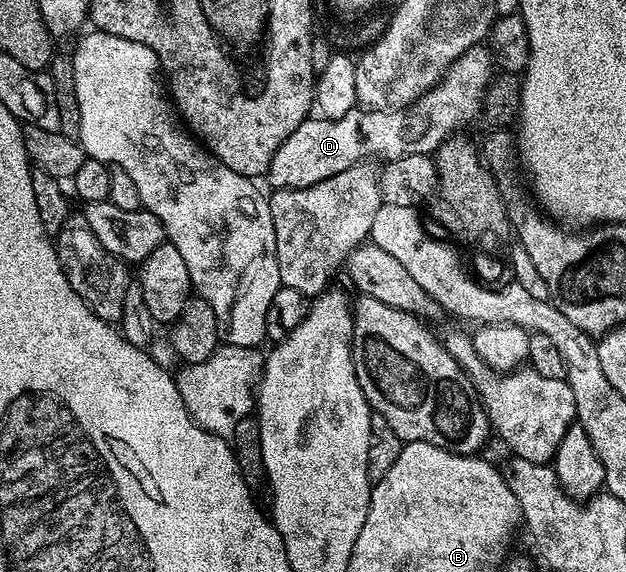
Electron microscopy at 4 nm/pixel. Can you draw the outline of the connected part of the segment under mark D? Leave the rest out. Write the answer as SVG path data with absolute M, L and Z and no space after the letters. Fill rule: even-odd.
M480 43L467 49L458 60L452 62L440 81L422 96L424 107L417 105L412 108L417 110L404 113L404 110L354 108L346 116L335 120L323 116L309 116L302 124L298 124L298 128L294 128L294 132L290 132L290 136L286 136L286 140L282 140L278 152L274 152L274 160L268 169L266 181L269 182L269 187L277 190L301 190L322 180L330 180L330 176L338 176L338 172L346 172L346 168L363 163L371 154L377 154L386 162L401 159L402 156L434 154L449 136L455 135L463 129L462 126L481 115L486 88L492 82L495 72L491 49L485 43Z

